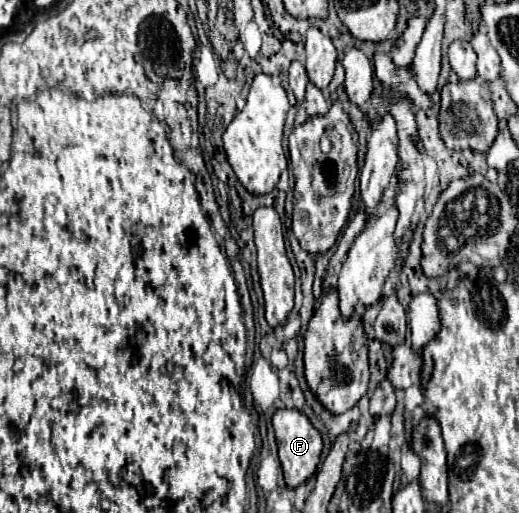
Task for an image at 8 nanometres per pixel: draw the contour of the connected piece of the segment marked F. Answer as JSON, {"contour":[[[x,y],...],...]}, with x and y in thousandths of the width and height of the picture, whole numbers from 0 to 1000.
{"contour":[[[534,797],[526,809],[526,836],[534,852],[549,942],[553,949],[572,949],[588,942],[611,918],[611,906],[618,899],[618,879],[622,879],[622,852],[607,836],[607,828],[595,821],[595,813],[576,797]]]}

